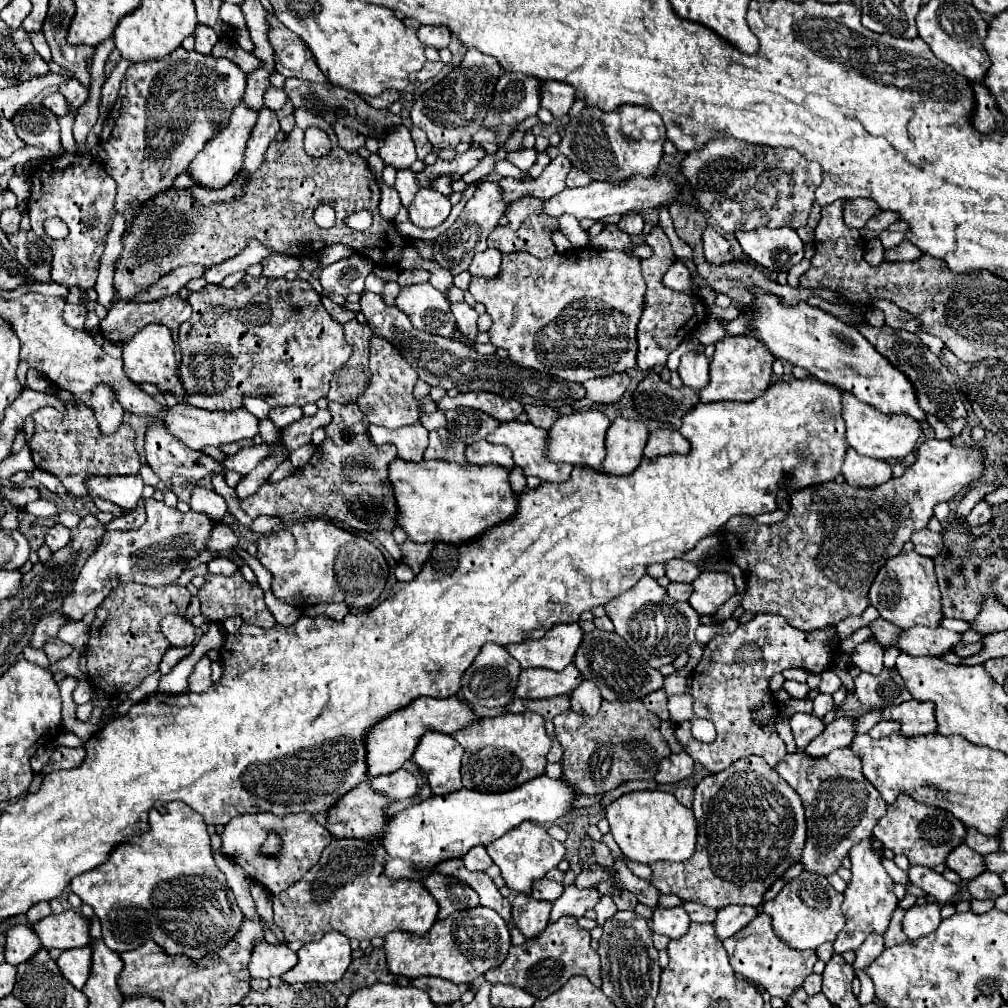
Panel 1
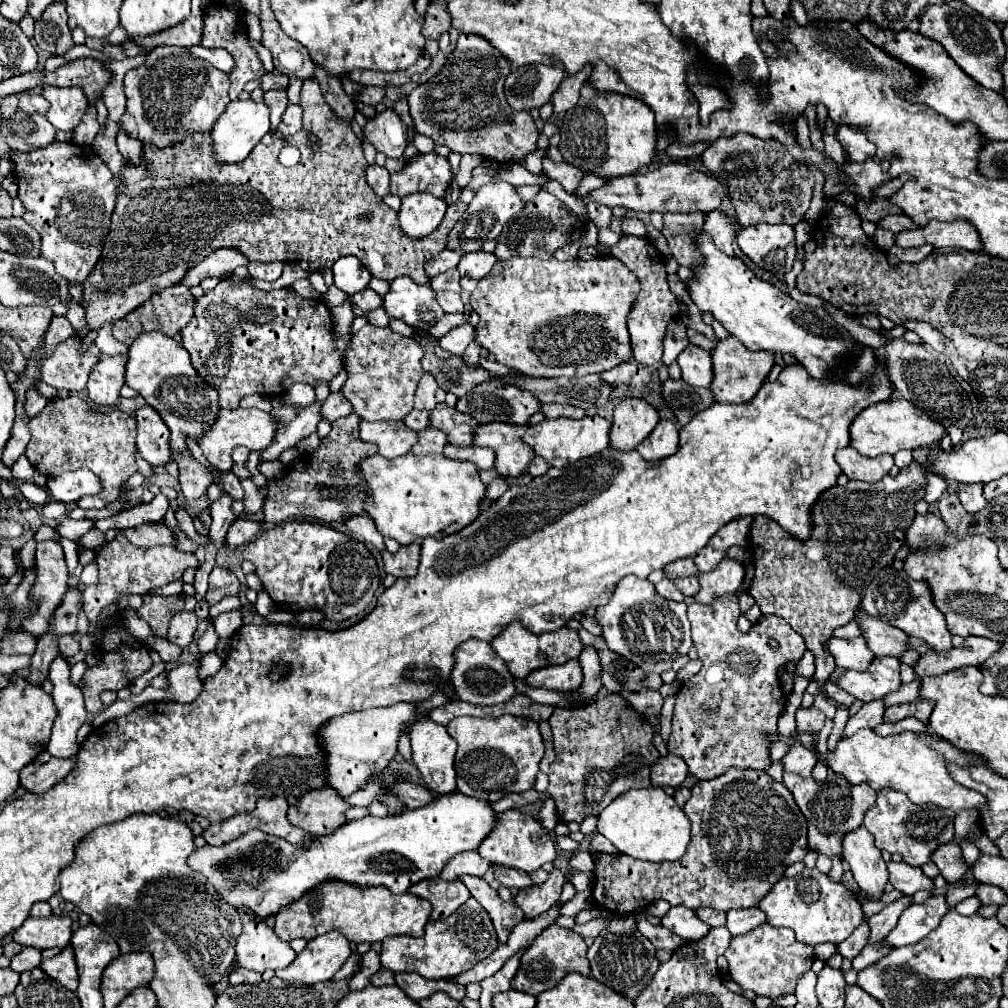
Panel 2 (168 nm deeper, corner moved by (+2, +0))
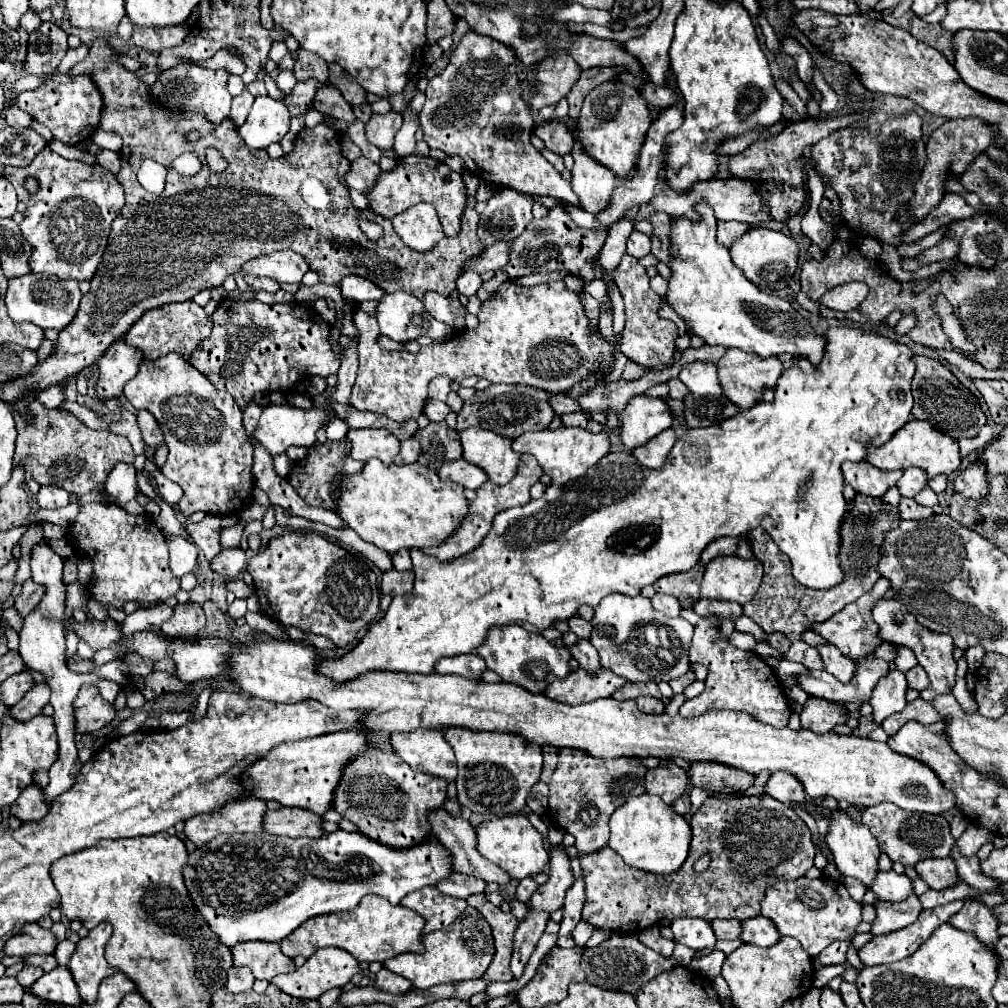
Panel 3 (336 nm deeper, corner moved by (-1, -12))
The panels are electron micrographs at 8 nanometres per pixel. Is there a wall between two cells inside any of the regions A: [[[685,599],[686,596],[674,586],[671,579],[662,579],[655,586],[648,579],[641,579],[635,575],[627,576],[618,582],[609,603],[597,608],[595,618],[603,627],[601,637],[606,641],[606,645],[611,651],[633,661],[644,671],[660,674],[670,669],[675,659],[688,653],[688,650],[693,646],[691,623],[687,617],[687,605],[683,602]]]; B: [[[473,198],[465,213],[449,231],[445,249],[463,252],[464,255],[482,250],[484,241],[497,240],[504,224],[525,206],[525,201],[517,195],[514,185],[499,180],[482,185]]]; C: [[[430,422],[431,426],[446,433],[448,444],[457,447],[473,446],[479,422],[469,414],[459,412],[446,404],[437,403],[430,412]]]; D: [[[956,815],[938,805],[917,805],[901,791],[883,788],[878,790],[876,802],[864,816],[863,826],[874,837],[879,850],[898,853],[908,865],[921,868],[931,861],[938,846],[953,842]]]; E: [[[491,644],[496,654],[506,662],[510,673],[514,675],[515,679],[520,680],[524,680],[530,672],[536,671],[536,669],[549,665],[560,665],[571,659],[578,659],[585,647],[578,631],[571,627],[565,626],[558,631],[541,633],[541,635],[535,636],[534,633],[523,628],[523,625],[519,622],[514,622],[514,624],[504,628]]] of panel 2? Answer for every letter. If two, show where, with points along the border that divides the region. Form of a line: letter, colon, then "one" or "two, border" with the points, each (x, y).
A: two, border (655, 586), (655, 590), (665, 598), (682, 602)
B: one
C: one
D: one
E: one

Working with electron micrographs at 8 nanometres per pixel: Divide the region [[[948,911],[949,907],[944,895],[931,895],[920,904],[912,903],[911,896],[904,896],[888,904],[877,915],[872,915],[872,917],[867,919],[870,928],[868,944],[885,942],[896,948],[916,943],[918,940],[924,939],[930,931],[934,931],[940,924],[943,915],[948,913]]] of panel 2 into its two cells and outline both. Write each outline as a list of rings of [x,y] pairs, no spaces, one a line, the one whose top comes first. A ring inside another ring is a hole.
[[[931,895],[920,904],[910,904],[898,918],[896,927],[884,939],[891,947],[905,947],[924,939],[940,924],[943,915],[948,913],[944,895]]]
[[[904,896],[897,901],[891,902],[877,915],[872,915],[867,919],[869,931],[869,943],[882,943],[886,936],[896,927],[898,918],[908,905],[912,904],[911,896]]]

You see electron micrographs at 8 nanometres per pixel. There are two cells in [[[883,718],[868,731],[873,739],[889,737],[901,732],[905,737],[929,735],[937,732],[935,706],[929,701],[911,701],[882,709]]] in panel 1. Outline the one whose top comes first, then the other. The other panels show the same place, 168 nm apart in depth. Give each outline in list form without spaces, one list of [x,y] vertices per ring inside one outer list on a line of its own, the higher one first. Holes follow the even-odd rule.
[[[911,701],[882,709],[883,719],[901,723],[901,734],[905,737],[929,735],[937,732],[935,706],[929,701]]]
[[[881,719],[877,725],[874,725],[868,731],[873,739],[881,739],[881,737],[889,737],[895,733],[901,732],[901,723],[896,720]]]

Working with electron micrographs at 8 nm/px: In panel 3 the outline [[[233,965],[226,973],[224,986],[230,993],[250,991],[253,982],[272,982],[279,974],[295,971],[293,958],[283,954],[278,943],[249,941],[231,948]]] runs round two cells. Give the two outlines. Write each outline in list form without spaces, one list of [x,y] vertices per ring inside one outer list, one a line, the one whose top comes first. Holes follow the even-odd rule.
[[[249,941],[230,951],[234,965],[249,968],[256,980],[272,982],[277,975],[296,969],[293,958],[283,954],[278,943]]]
[[[233,964],[230,966],[230,969],[227,970],[224,986],[230,993],[245,993],[253,988],[254,981],[256,981],[256,979],[249,968],[237,967]]]

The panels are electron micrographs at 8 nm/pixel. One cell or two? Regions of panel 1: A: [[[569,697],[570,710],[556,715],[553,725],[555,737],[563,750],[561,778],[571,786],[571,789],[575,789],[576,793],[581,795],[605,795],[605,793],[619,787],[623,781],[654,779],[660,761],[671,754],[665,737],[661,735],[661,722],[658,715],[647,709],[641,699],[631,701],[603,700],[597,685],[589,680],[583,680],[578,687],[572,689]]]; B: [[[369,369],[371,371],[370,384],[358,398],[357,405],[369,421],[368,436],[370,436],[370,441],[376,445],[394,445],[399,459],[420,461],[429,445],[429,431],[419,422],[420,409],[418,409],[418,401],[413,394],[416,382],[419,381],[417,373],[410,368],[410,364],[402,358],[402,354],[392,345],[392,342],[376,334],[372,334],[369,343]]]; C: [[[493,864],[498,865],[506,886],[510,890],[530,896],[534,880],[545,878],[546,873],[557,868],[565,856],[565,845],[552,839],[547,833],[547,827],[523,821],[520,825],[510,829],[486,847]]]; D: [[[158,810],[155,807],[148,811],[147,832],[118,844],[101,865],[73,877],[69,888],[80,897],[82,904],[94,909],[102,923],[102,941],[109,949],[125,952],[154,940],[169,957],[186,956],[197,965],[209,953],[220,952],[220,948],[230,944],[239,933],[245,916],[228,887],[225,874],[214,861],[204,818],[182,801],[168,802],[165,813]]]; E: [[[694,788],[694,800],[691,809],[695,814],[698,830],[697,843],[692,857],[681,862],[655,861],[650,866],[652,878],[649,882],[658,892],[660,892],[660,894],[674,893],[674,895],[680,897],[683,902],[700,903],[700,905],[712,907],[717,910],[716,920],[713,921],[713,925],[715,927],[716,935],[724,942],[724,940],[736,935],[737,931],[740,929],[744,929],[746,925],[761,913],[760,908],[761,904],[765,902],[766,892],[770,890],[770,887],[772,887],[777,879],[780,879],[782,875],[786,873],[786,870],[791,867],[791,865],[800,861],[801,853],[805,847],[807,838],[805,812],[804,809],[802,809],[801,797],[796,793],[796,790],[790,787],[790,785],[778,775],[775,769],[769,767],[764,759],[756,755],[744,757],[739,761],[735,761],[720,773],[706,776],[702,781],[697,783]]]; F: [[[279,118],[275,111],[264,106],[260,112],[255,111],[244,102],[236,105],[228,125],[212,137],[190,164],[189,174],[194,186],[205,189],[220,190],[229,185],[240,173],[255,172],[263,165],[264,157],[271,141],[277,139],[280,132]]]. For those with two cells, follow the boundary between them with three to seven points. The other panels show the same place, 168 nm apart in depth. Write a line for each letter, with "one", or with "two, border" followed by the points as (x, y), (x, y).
A: two, border (602, 699), (594, 715), (585, 715), (570, 709)
B: two, border (418, 422), (402, 425), (397, 428), (369, 424)
C: one
D: one
E: two, border (759, 909), (749, 904), (728, 904), (717, 910)
F: two, border (259, 112), (244, 150), (242, 172)

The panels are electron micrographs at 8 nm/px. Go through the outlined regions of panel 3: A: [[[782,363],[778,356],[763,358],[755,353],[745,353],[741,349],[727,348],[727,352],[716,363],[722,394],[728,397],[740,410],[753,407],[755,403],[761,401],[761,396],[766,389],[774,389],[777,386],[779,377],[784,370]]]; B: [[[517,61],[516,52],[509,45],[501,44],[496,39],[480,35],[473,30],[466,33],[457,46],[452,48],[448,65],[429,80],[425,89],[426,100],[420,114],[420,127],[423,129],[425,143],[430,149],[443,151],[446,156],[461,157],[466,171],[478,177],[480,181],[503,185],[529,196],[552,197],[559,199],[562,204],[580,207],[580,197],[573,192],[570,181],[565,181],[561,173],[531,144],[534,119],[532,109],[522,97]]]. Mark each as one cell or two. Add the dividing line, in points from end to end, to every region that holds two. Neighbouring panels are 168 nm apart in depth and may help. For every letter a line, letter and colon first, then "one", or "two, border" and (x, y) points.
A: one
B: one

